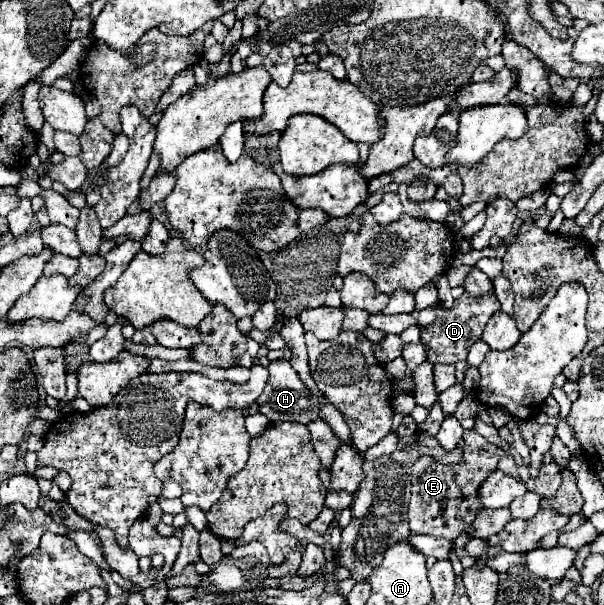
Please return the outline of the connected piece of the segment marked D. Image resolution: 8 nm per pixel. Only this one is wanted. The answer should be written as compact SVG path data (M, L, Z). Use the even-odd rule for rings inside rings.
M494 291L475 297L468 292L454 300L454 306L450 310L438 308L436 320L420 330L420 340L426 346L426 360L430 364L456 364L466 360L466 354L470 346L480 340L484 326L496 312L500 311L501 306Z

